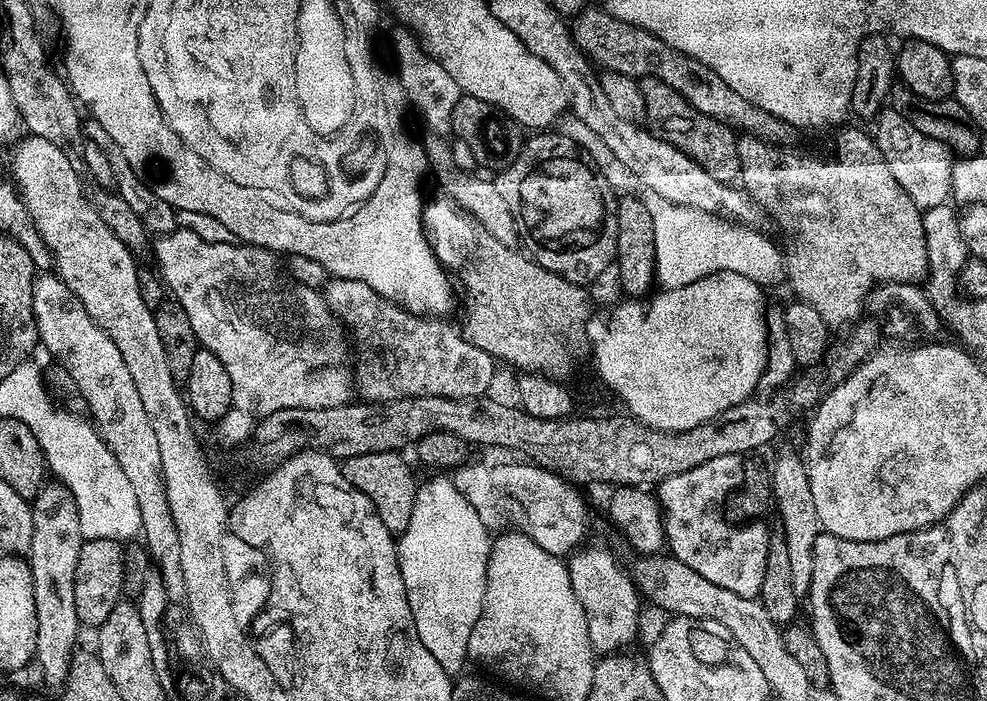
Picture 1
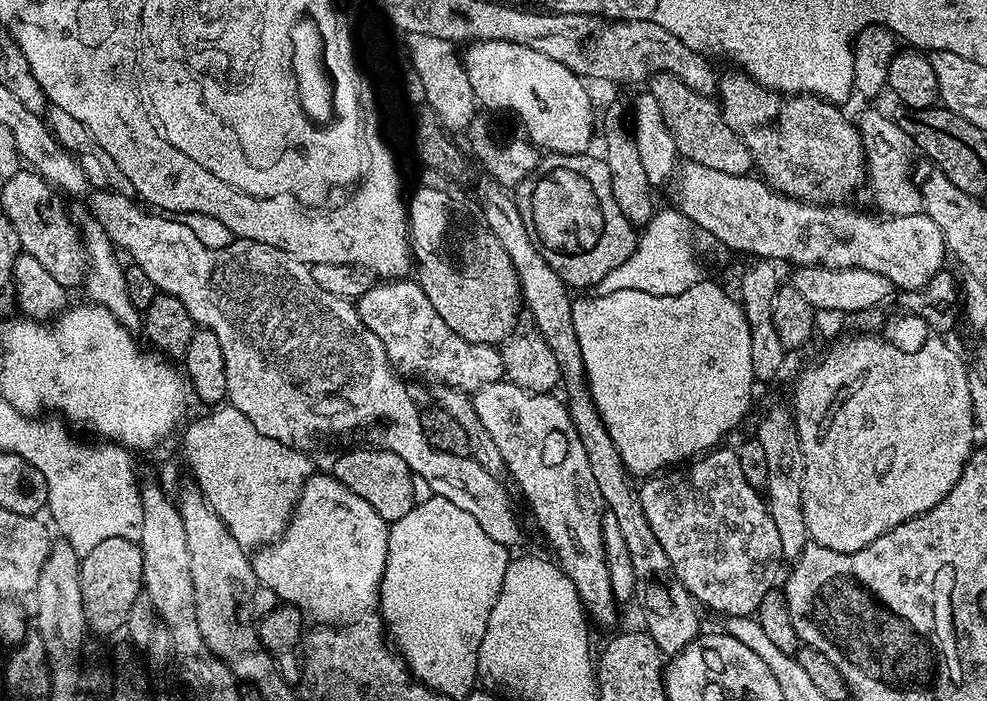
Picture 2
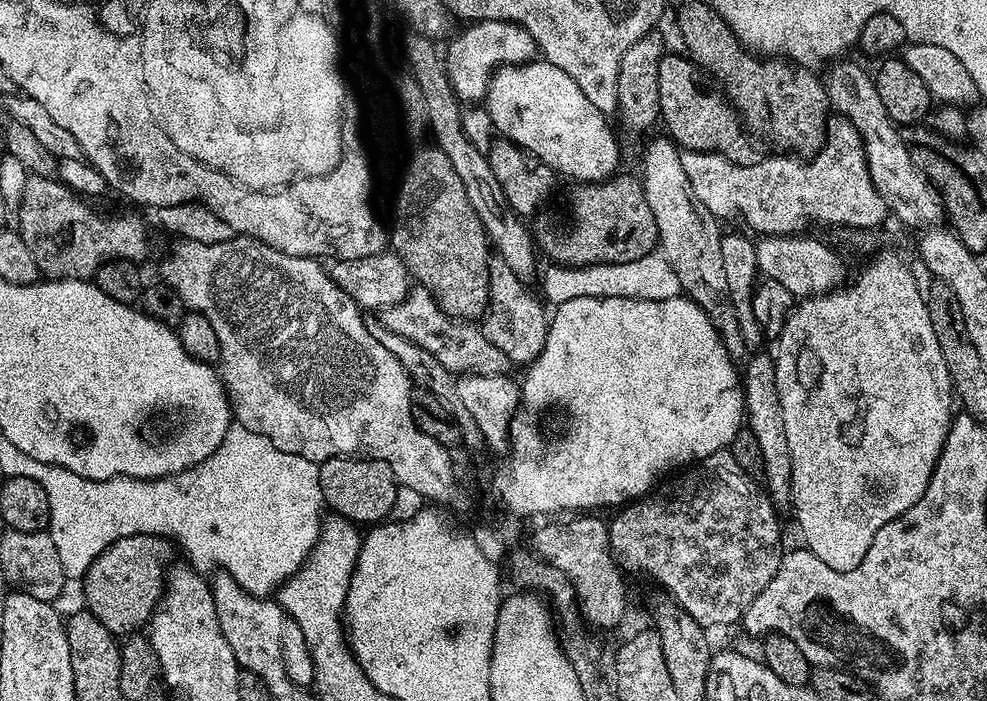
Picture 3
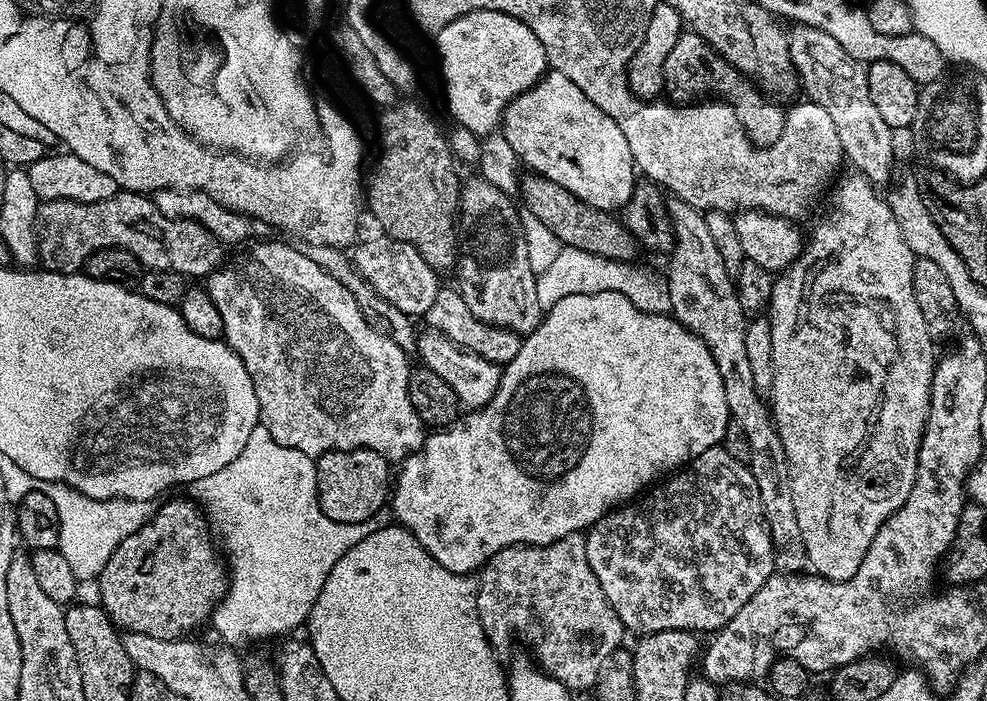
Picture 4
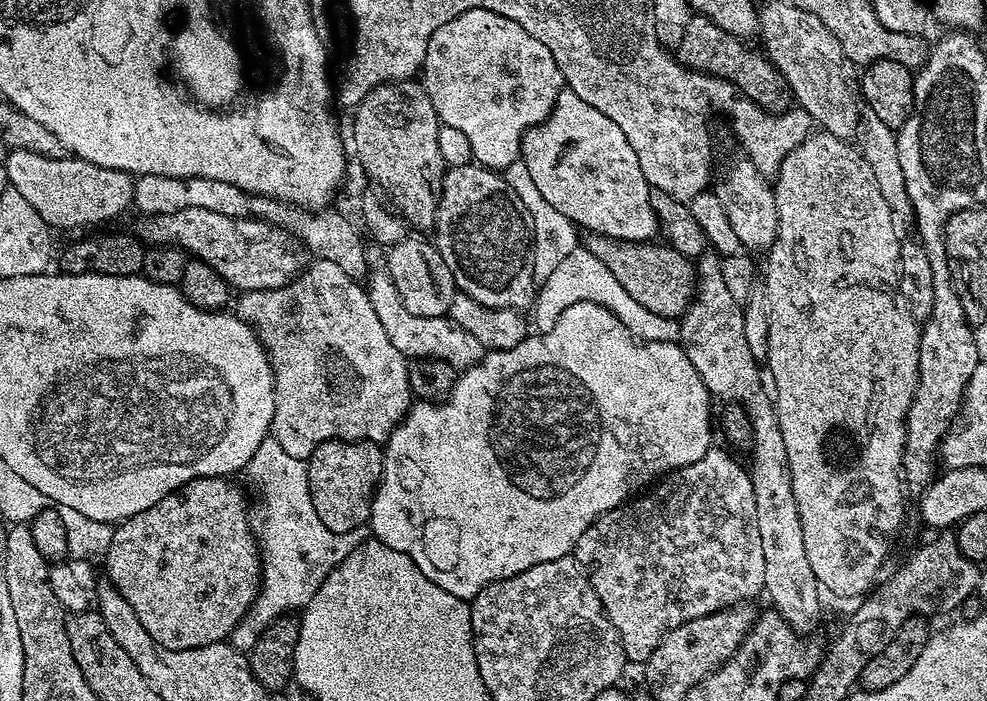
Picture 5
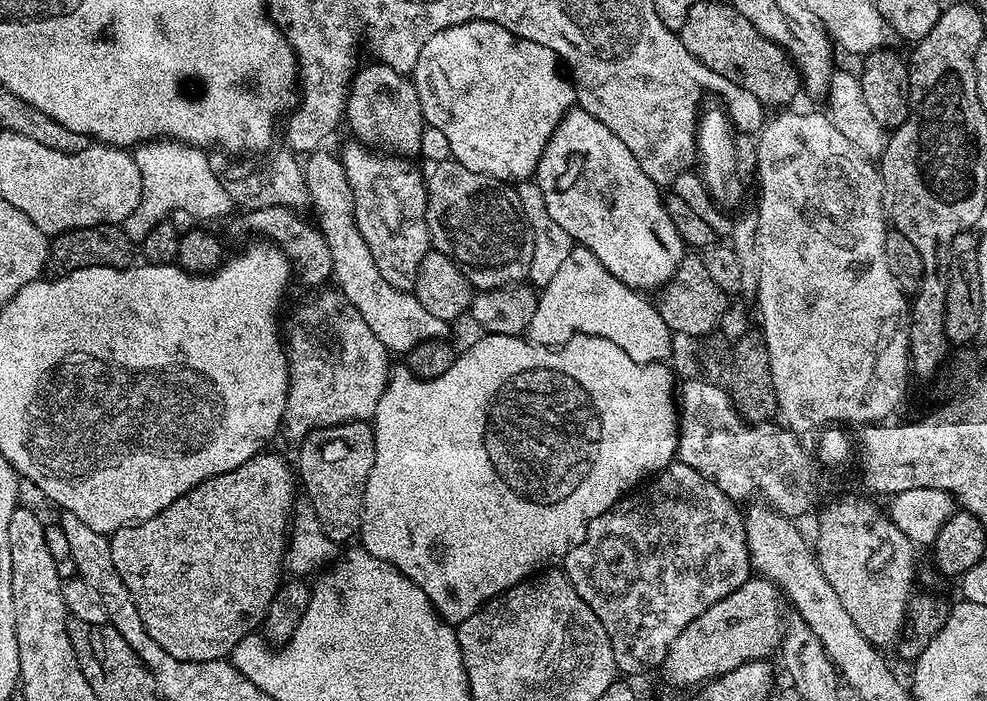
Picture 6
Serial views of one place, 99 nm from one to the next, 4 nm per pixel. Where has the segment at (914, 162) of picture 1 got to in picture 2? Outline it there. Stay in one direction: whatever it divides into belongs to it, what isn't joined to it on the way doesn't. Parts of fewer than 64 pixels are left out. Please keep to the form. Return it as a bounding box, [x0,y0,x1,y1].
[858,108,921,217]

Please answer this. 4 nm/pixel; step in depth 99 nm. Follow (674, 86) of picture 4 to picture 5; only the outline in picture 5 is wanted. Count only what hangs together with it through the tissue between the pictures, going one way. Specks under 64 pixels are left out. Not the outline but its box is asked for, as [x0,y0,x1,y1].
[674,14,794,112]

